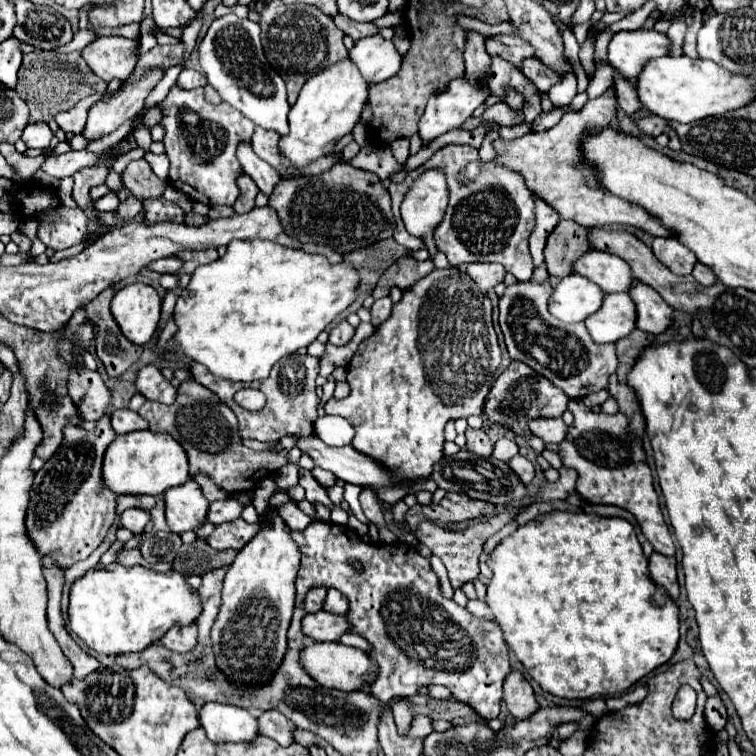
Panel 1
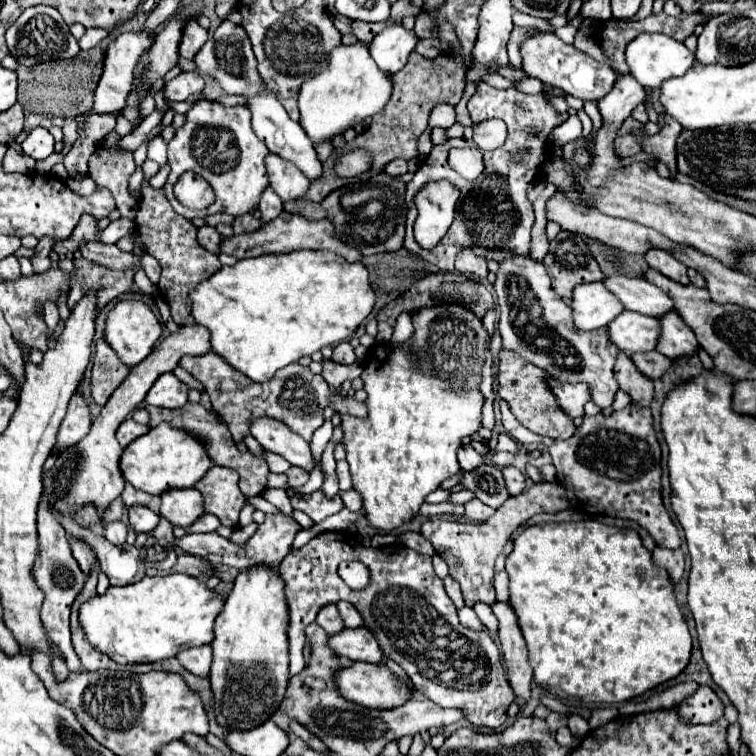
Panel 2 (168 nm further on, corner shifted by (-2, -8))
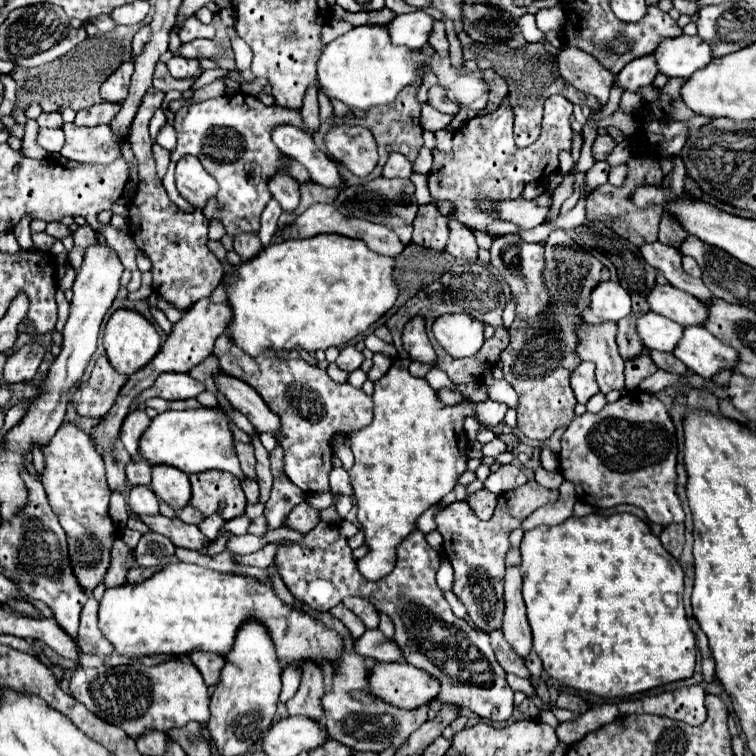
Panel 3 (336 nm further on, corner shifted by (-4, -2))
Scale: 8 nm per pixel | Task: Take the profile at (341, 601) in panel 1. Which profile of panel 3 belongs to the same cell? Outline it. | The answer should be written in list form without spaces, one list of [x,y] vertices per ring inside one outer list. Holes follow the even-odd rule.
[[[350,596],[350,598],[344,598],[342,604],[352,610],[358,618],[364,620],[366,628],[378,628],[378,622],[380,622],[380,616],[376,612],[376,608],[372,608],[372,604],[364,598],[356,598],[356,596]]]

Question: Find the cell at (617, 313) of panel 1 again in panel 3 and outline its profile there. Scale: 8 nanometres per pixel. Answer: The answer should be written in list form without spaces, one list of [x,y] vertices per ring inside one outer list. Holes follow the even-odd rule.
[[[654,312],[640,316],[636,322],[636,330],[646,348],[660,350],[660,352],[672,352],[684,332],[684,328],[680,324],[668,320],[660,314],[654,314]]]

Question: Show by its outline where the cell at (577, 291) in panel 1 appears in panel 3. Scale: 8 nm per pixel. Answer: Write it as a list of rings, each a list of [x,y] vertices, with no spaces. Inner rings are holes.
[[[610,280],[598,284],[590,298],[590,310],[604,320],[618,322],[620,318],[630,314],[630,306],[632,306],[630,294],[618,282]]]

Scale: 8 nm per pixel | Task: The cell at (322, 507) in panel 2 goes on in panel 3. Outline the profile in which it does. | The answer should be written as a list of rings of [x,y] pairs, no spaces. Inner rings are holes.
[[[228,334],[218,336],[214,354],[220,360],[220,368],[226,374],[250,384],[262,400],[280,416],[278,444],[284,448],[284,472],[304,494],[328,492],[328,474],[332,470],[332,436],[336,432],[352,432],[366,428],[372,422],[372,398],[360,388],[334,382],[326,370],[310,366],[298,352],[290,352],[284,360],[274,352],[260,352],[260,356],[248,356],[242,348],[232,344]]]

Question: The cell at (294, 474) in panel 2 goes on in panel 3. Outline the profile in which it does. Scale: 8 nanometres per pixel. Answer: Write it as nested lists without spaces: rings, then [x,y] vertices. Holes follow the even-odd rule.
[[[276,446],[270,452],[270,468],[272,468],[272,476],[274,482],[270,494],[270,500],[264,506],[264,518],[270,530],[280,528],[283,525],[284,516],[290,513],[290,510],[299,504],[305,494],[294,486],[288,476],[284,474],[284,450],[282,446]]]

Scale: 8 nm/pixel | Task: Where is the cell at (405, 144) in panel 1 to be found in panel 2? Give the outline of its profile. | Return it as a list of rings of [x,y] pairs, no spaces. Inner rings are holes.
[[[402,158],[394,160],[394,162],[390,162],[390,164],[384,166],[384,172],[390,174],[390,176],[402,176],[402,174],[408,172],[408,162],[402,160]]]

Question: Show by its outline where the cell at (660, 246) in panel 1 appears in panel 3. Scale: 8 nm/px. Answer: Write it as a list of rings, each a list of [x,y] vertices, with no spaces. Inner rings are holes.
[[[650,242],[650,244],[644,244],[640,246],[640,252],[644,256],[644,260],[654,266],[656,270],[664,272],[666,280],[680,288],[680,290],[686,290],[690,294],[694,294],[696,298],[704,300],[704,302],[712,302],[714,296],[712,292],[708,292],[708,288],[704,286],[704,282],[700,278],[692,278],[688,276],[684,270],[682,270],[682,254],[672,248],[672,246],[666,246],[666,244],[660,244],[660,242]]]

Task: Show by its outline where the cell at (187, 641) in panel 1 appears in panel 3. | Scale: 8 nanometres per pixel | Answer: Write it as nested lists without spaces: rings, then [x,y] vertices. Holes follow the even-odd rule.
[[[192,652],[190,660],[196,664],[200,674],[204,676],[204,682],[210,688],[214,688],[220,682],[220,668],[224,666],[224,656],[212,652]]]

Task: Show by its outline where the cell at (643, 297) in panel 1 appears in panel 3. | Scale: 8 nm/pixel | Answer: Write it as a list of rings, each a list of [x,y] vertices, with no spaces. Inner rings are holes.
[[[704,326],[684,328],[684,336],[676,346],[674,356],[702,378],[712,378],[722,370],[734,372],[738,364],[738,352],[714,338]]]

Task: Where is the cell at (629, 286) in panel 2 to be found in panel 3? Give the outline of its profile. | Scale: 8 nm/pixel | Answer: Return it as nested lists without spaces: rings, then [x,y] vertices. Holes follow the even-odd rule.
[[[672,284],[656,286],[648,294],[650,310],[662,314],[680,326],[702,326],[708,320],[708,308],[696,296],[674,288]]]

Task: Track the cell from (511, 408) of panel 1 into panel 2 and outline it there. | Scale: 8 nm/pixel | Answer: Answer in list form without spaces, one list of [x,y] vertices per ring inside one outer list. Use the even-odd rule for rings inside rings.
[[[552,378],[552,380],[548,380],[548,386],[550,386],[552,394],[556,396],[558,406],[570,418],[584,416],[584,404],[590,400],[586,384],[560,384],[560,382],[554,382],[554,378]]]

